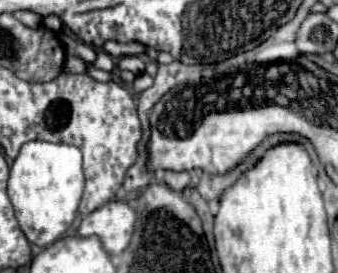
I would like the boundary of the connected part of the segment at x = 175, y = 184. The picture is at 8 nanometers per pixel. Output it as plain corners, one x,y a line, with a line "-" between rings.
166,171
164,181
166,181
168,187
172,187
176,191
182,191
190,185
190,173
186,173
186,171
180,171
180,173
178,171

